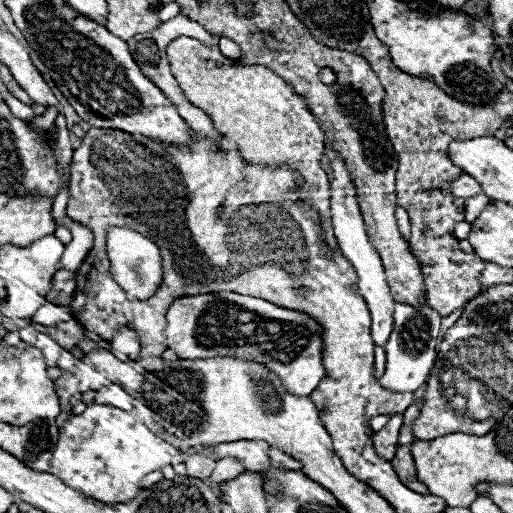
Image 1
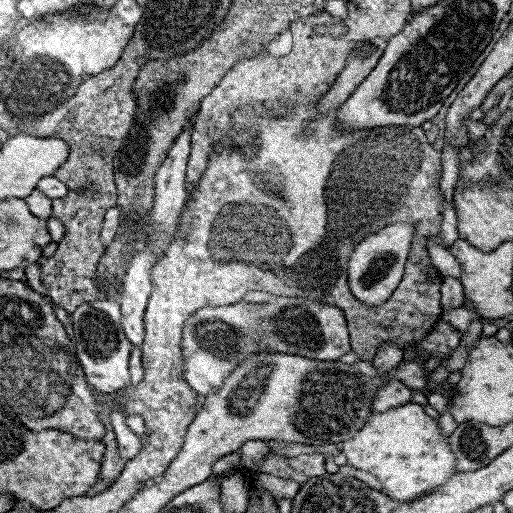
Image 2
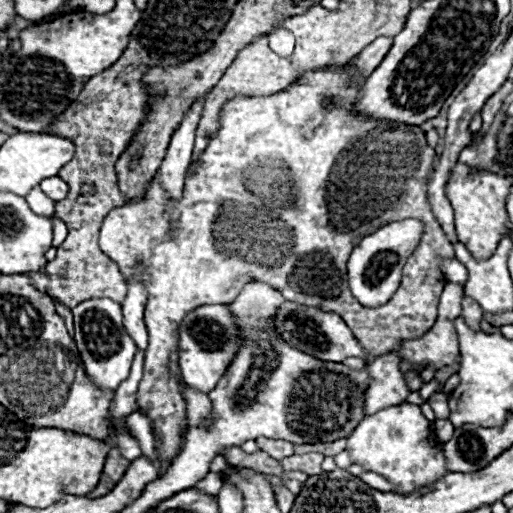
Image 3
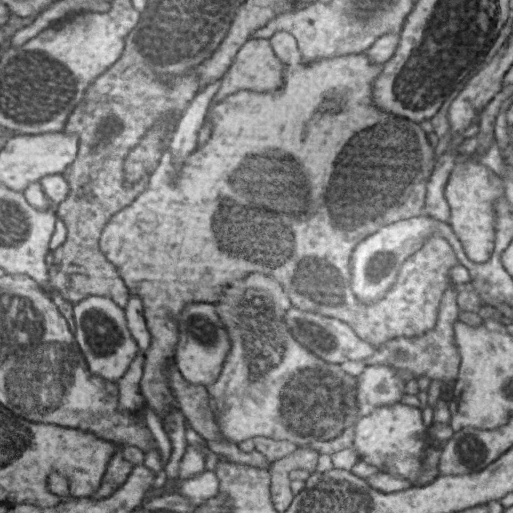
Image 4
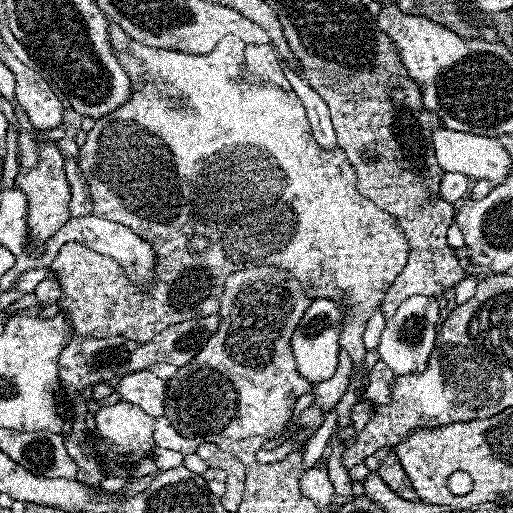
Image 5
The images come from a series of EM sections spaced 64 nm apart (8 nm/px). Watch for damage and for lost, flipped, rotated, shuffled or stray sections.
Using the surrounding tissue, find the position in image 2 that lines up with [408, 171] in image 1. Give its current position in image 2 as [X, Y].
[104, 171]

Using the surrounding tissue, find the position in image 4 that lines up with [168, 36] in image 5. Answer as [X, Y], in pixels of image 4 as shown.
[344, 36]

